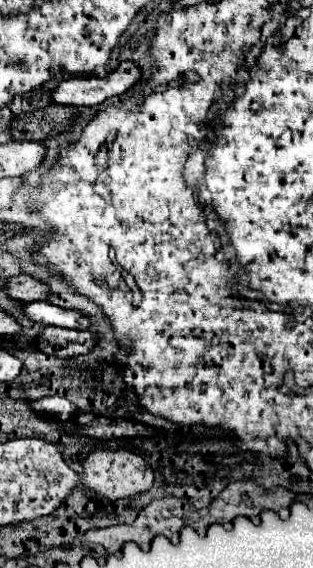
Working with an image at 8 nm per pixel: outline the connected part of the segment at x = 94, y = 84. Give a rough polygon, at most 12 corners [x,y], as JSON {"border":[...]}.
{"border":[[123,61],[105,77],[61,81],[59,105],[99,105],[139,81],[139,67]]}

